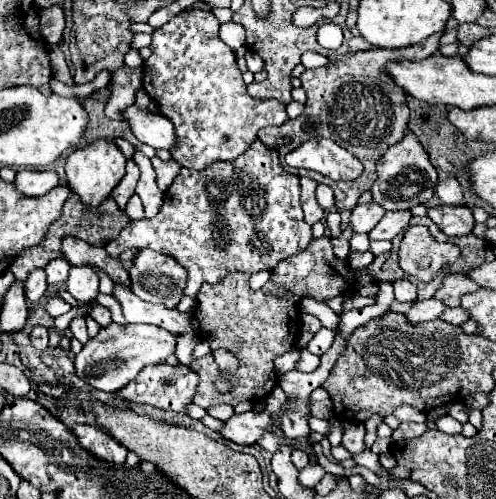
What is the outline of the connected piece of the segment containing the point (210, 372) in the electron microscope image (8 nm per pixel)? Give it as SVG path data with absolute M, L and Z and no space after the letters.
M246 273L226 275L216 285L202 285L196 295L194 317L200 321L200 335L210 343L212 349L230 349L240 357L240 367L235 371L235 386L228 393L216 390L215 382L224 374L216 365L212 355L194 361L190 367L200 375L200 387L196 393L196 405L208 409L214 405L238 405L244 399L256 401L258 397L270 393L276 383L274 359L296 345L300 331L300 317L296 313L296 303L286 297L264 295L262 291L252 291L248 287Z

